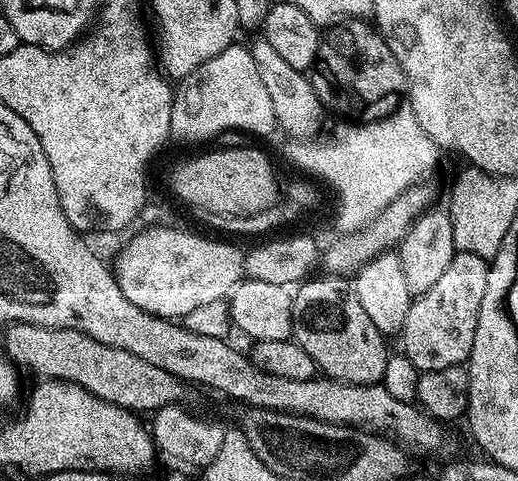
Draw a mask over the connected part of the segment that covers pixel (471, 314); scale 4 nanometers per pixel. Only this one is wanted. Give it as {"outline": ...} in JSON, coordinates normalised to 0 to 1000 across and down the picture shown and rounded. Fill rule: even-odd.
{"outline":[[[878,522],[865,561],[849,570],[846,584],[817,615],[793,630],[784,667],[776,672],[774,730],[809,775],[857,769],[875,757],[898,759],[905,751],[944,559],[940,534]]]}

